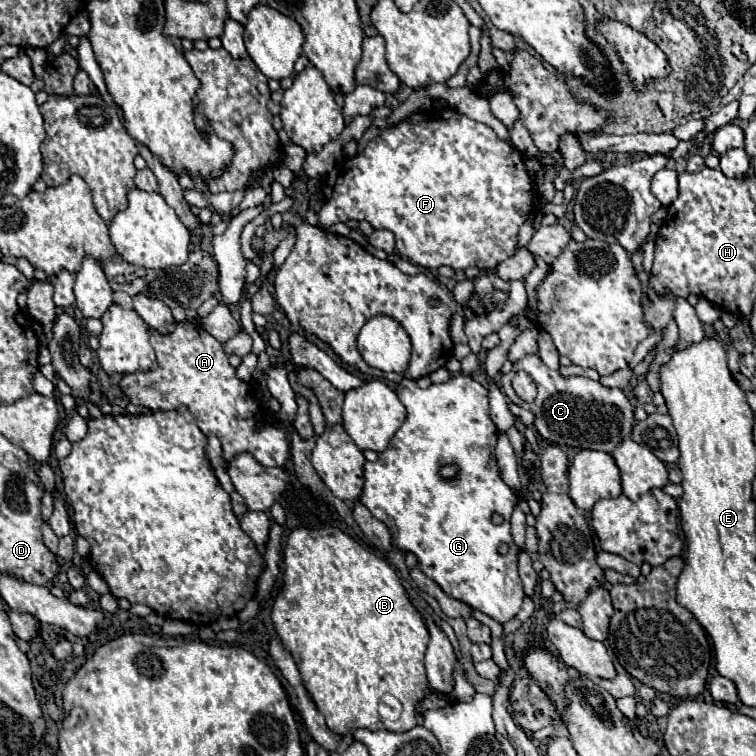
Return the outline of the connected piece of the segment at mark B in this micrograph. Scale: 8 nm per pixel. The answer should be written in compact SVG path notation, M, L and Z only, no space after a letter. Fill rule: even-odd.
M328 527L328 529L294 529L286 541L286 549L284 549L284 575L282 575L282 591L276 597L274 605L272 605L272 621L276 627L276 633L280 635L280 641L284 645L284 649L294 657L296 667L300 671L300 679L310 695L310 699L314 701L316 709L326 717L326 725L330 727L330 731L338 733L338 735L346 735L352 733L360 727L370 729L370 731L378 731L378 729L390 729L394 733L404 733L410 731L416 725L416 713L418 713L418 703L426 697L426 693L430 691L428 679L426 679L426 669L424 669L424 653L426 653L426 645L428 645L428 629L424 625L422 615L416 611L416 607L410 603L406 589L402 587L396 571L392 569L392 565L388 561L384 561L382 557L378 557L372 551L366 551L364 547L360 547L352 537L348 537L346 533L342 533L336 527Z

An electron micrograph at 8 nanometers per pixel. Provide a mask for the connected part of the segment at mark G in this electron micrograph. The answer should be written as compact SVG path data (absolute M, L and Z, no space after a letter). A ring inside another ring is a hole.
M456 373L450 381L438 385L432 383L426 389L420 389L414 379L404 377L398 383L396 393L406 407L408 417L392 437L390 445L378 453L378 461L366 461L360 501L388 527L392 545L406 553L414 553L424 575L436 581L446 595L472 605L500 623L506 623L520 611L524 599L518 575L518 545L510 533L510 515L518 499L498 475L500 471L494 455L498 429L490 419L488 389L474 377ZM444 463L456 463L460 469L458 475L444 479L440 475L440 467ZM494 513L504 517L502 525L492 523Z

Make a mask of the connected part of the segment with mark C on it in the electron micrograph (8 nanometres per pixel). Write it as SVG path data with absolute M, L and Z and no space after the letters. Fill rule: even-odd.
M528 355L522 361L514 363L512 373L502 377L502 391L518 407L534 411L536 413L534 427L538 429L538 433L544 439L560 445L612 453L622 441L630 439L634 427L634 405L630 403L630 399L622 389L608 389L588 377L562 377L558 371L550 371L536 355ZM518 371L526 371L536 383L538 395L534 403L522 401L512 389L512 375Z

